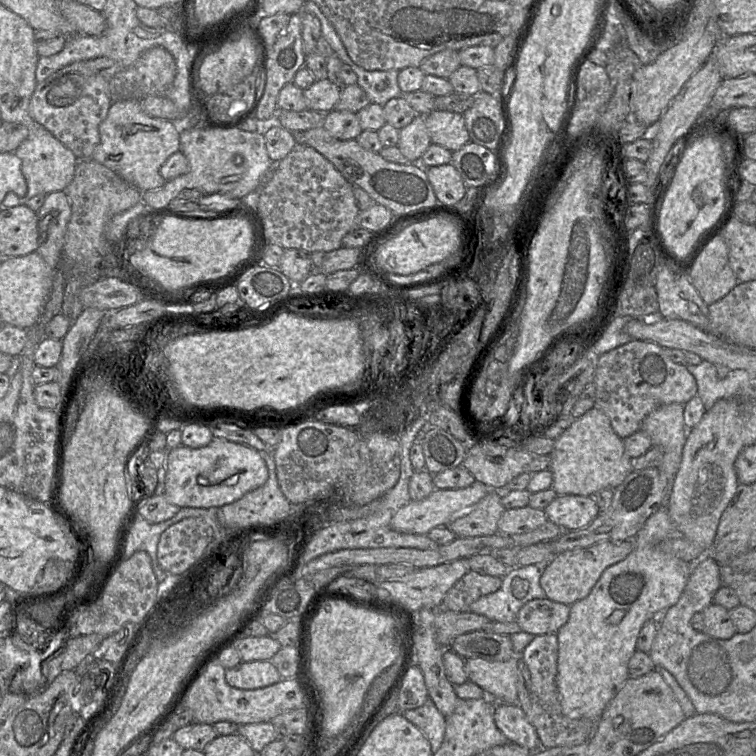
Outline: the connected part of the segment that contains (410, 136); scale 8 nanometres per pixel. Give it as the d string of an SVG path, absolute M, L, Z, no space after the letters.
M417 115L410 124L400 129L399 141L396 146L409 163L419 163L431 143L425 125L425 116Z

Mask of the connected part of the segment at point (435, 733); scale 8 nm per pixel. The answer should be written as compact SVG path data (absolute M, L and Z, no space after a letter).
M429 698L422 706L400 713L422 731L430 743L432 753L435 753L444 738L446 718L434 702Z

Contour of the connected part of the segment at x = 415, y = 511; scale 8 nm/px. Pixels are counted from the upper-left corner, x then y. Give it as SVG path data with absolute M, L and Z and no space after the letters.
M479 481L465 488L437 489L421 501L410 501L400 508L391 520L391 528L395 531L406 534L427 535L435 527L448 526L455 516L471 508L483 499L491 490L485 484Z

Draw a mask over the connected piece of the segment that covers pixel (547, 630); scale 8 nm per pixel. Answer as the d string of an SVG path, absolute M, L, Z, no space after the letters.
M547 598L527 602L518 612L521 631L537 635L553 634L567 623L570 606Z

